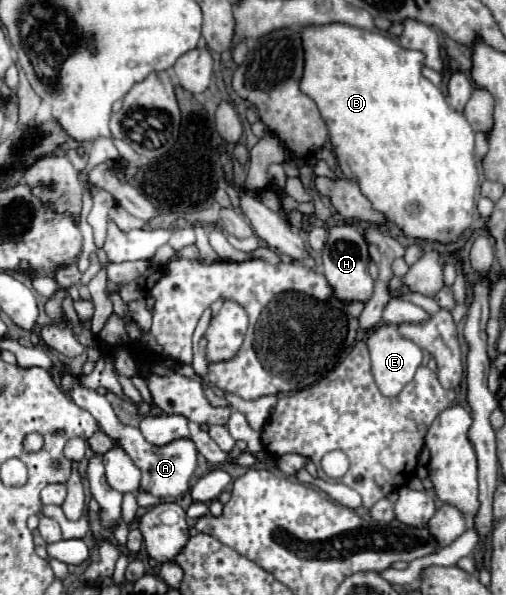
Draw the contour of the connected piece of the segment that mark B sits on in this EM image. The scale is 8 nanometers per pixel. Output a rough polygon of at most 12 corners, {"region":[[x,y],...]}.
{"region":[[303,30],[301,92],[405,236],[471,226],[475,132],[423,54]]}

